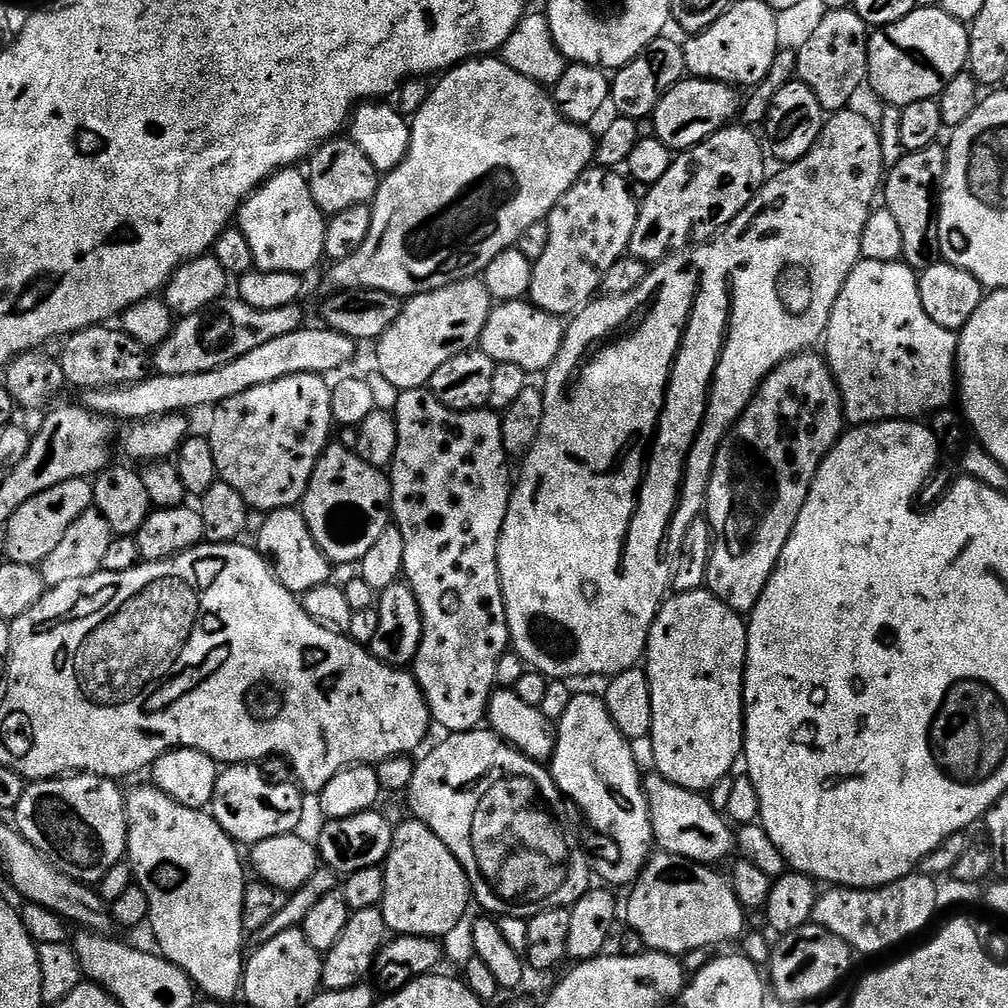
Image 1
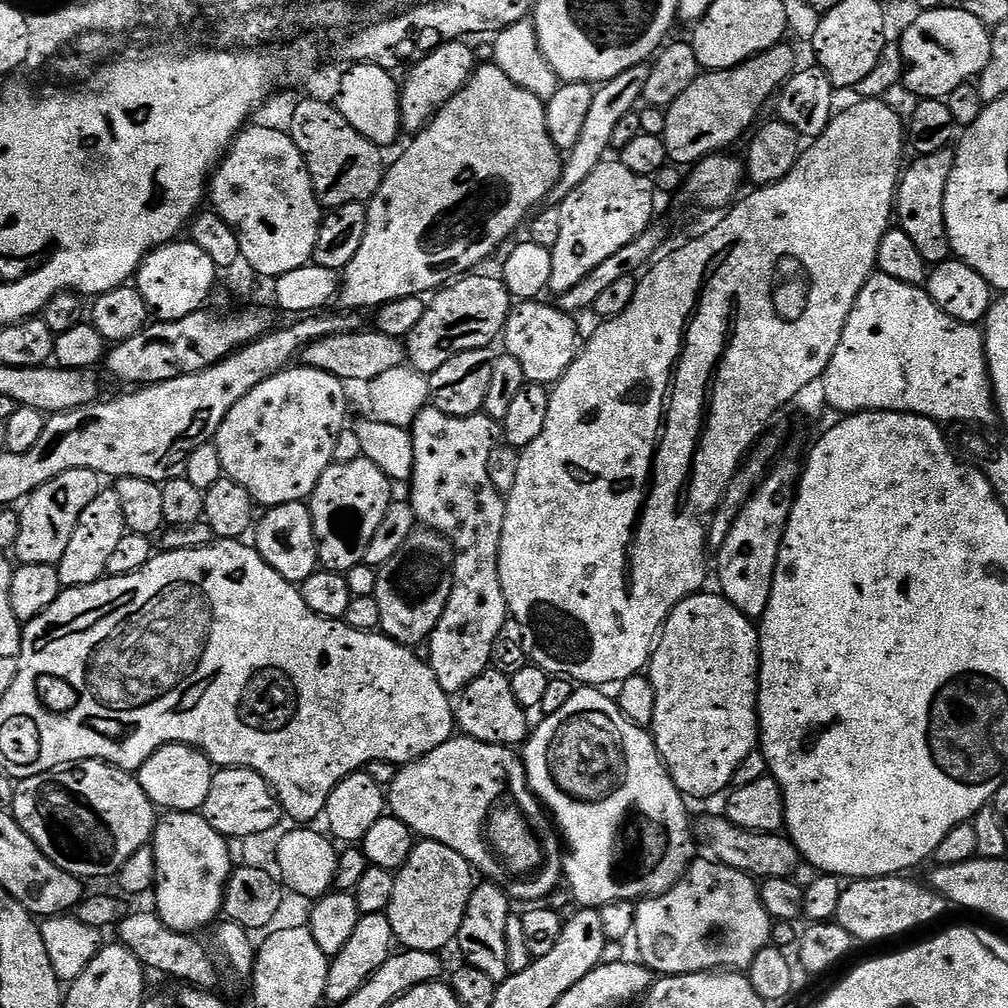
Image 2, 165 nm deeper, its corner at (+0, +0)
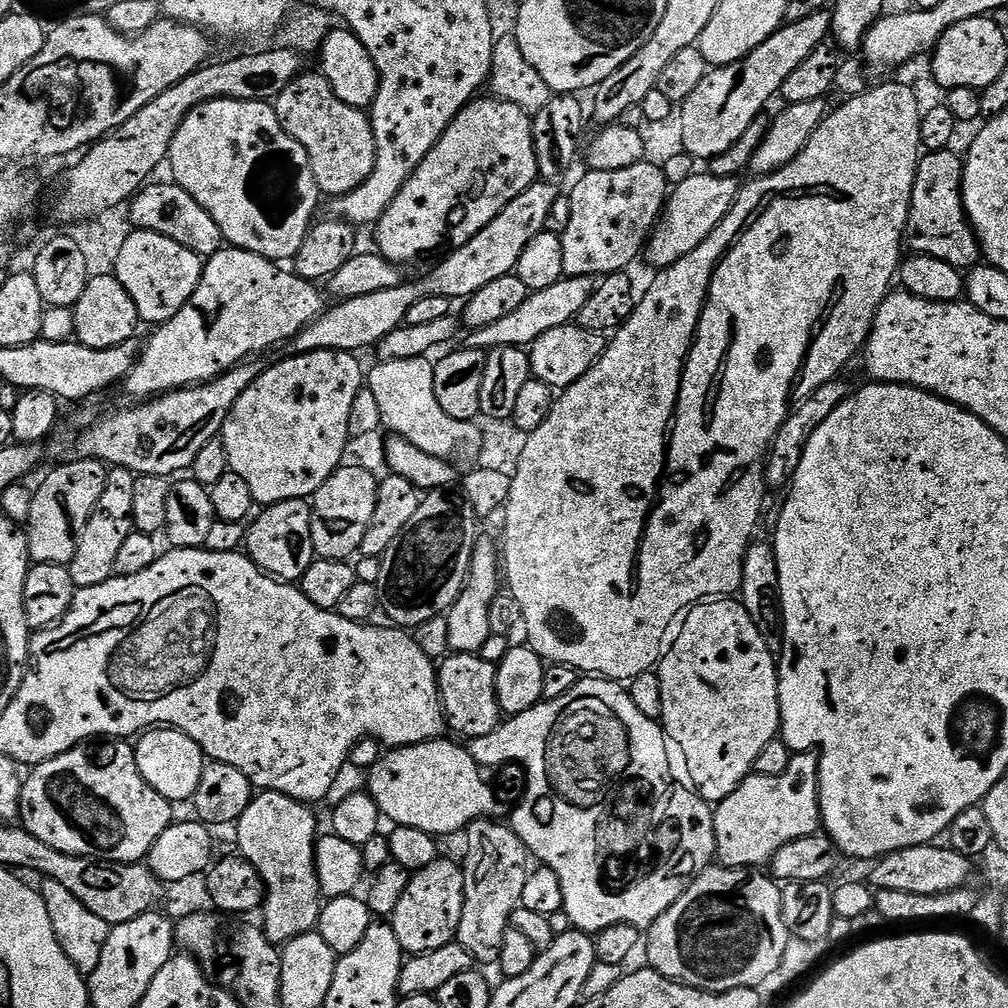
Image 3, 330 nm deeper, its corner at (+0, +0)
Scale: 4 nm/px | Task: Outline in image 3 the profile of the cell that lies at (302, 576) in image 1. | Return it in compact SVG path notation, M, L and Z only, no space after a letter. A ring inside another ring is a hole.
M287 500L281 504L269 504L261 512L264 513L260 517L257 515L246 528L248 559L259 566L261 572L277 580L299 582L317 559L312 541L311 503L308 500Z

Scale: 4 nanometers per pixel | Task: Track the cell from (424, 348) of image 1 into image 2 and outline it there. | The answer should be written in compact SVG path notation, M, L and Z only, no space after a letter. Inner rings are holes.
M476 275L457 279L427 301L422 322L406 338L406 360L414 371L430 374L466 350L492 348L501 339L514 301L503 279Z

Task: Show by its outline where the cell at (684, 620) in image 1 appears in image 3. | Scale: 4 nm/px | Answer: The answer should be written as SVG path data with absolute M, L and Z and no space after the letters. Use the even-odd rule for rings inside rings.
M713 598L701 602L683 620L672 649L670 644L658 661L658 675L662 682L660 720L669 741L675 747L677 744L684 755L684 764L688 767L687 779L691 787L700 797L715 806L734 794L736 787L746 777L753 775L758 754L762 754L762 749L771 740L779 737L780 669L767 638L760 633L758 626L754 626L750 614L739 599Z

